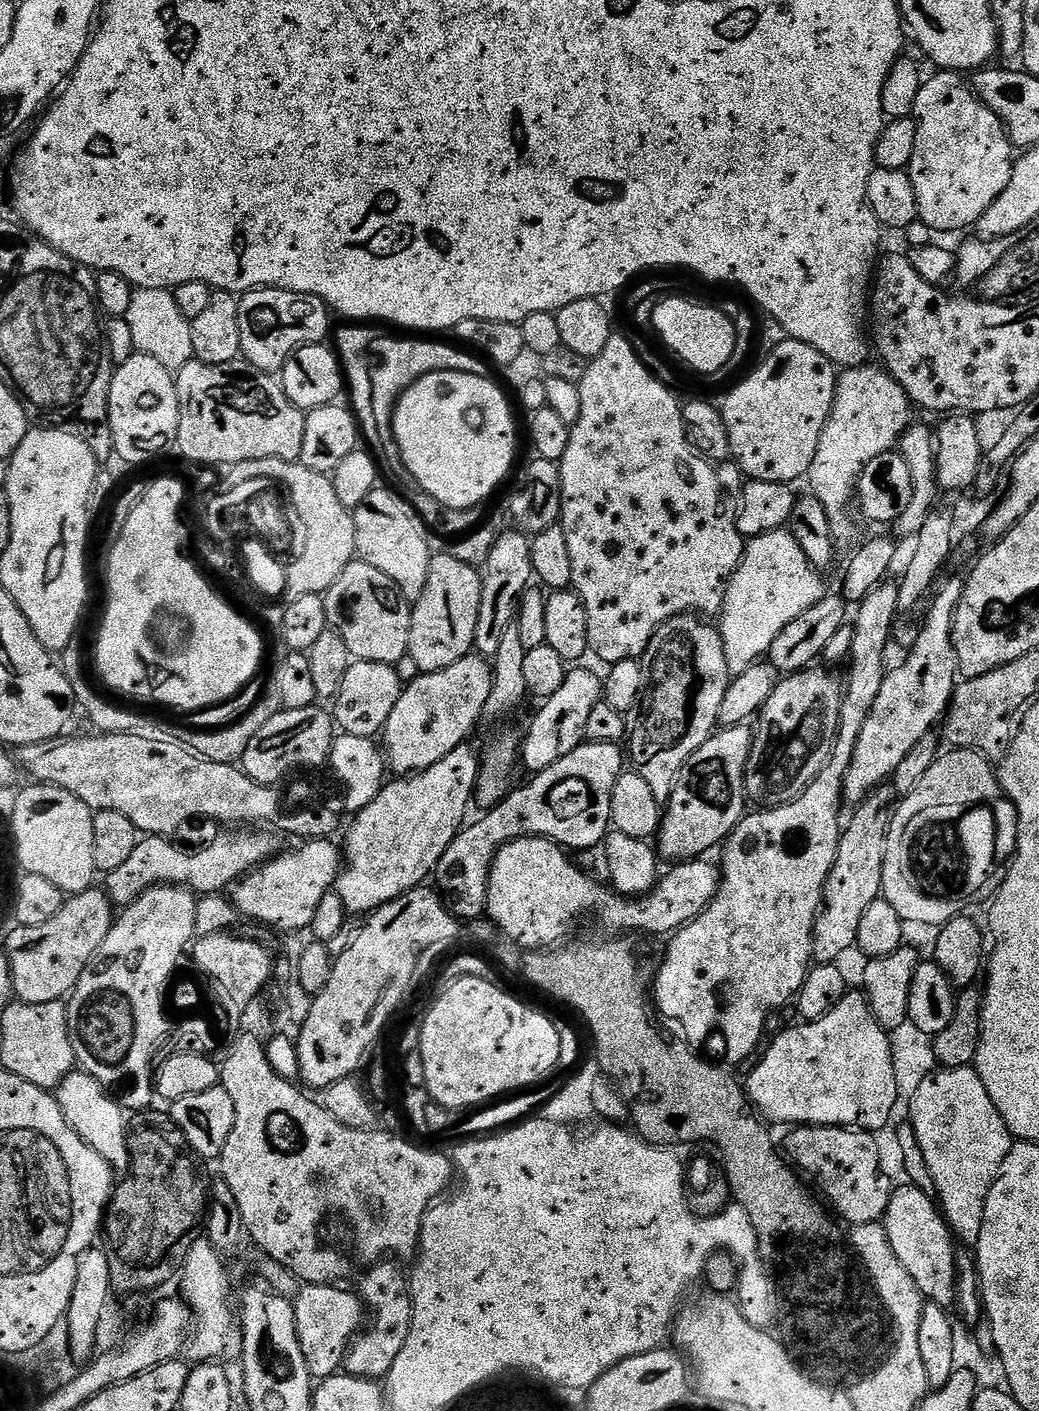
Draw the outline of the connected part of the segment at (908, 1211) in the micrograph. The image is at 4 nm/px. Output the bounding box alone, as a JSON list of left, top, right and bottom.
[882,1184,958,1309]

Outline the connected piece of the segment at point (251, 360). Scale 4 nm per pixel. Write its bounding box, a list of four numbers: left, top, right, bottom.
[238,288,330,373]

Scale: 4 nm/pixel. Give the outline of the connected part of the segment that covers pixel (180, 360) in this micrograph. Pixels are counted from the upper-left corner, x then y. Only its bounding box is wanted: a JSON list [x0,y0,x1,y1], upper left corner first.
[123,288,194,374]

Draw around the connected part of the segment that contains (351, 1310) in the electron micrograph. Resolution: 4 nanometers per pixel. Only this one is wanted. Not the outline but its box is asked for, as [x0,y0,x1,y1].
[294,1284,366,1382]

